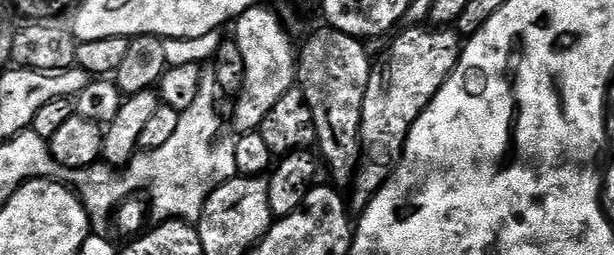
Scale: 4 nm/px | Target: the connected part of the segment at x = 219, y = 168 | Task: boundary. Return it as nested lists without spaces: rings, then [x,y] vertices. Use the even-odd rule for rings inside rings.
[[[211,69],[205,70],[200,77],[198,97],[194,97],[190,109],[180,112],[178,129],[170,136],[170,141],[165,141],[156,151],[137,150],[135,157],[122,169],[113,169],[98,162],[92,167],[71,172],[71,186],[80,196],[93,232],[107,232],[108,219],[110,223],[118,205],[141,193],[146,196],[151,218],[156,223],[183,219],[185,223],[195,224],[210,193],[226,185],[226,181],[237,178],[236,139],[220,139],[220,111],[216,108],[216,95],[218,88],[214,73]]]

